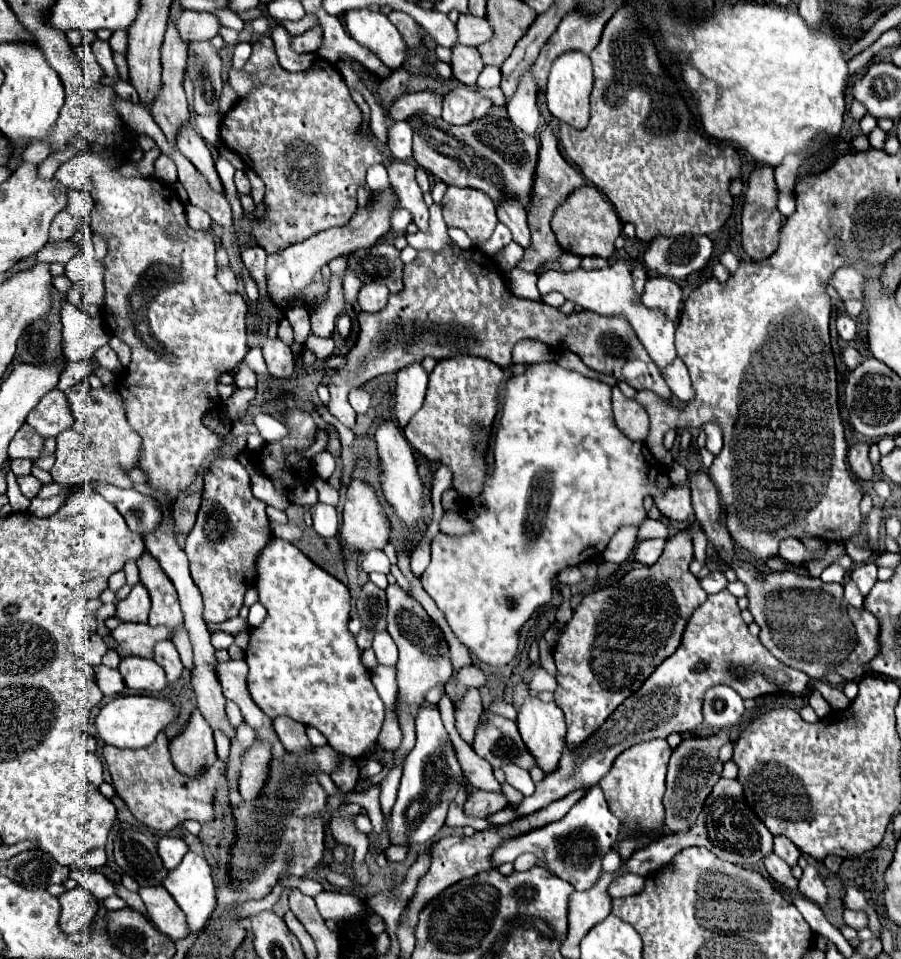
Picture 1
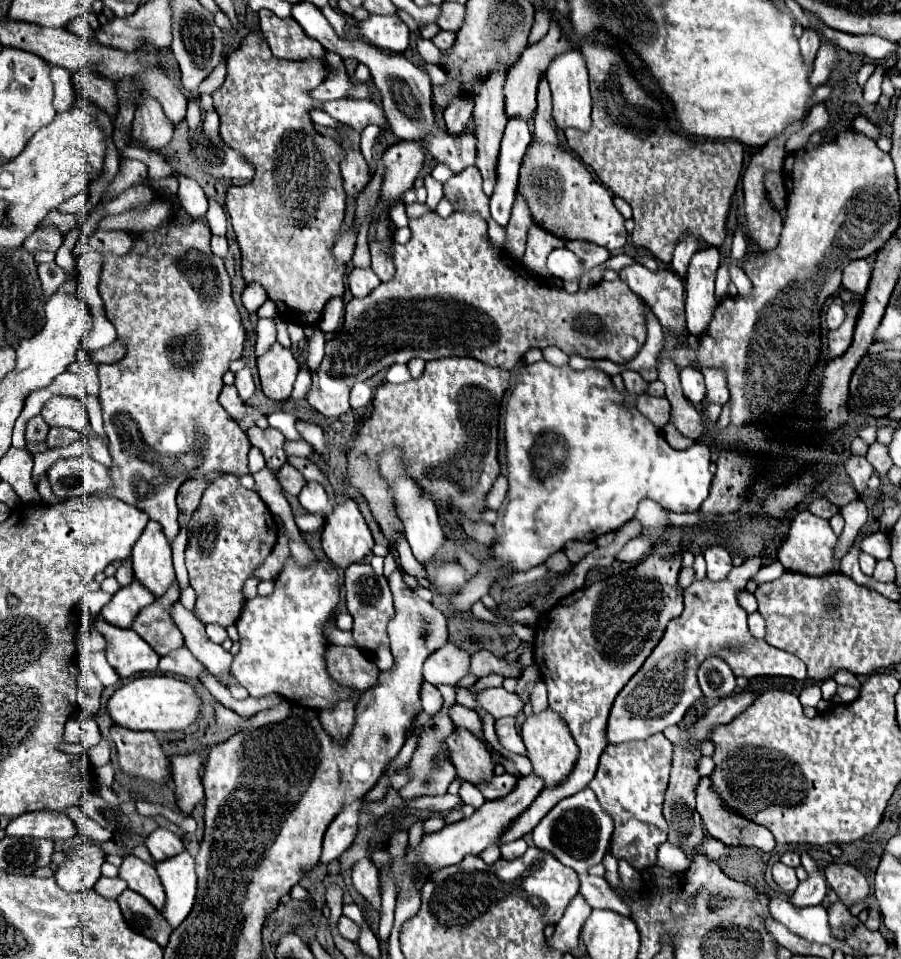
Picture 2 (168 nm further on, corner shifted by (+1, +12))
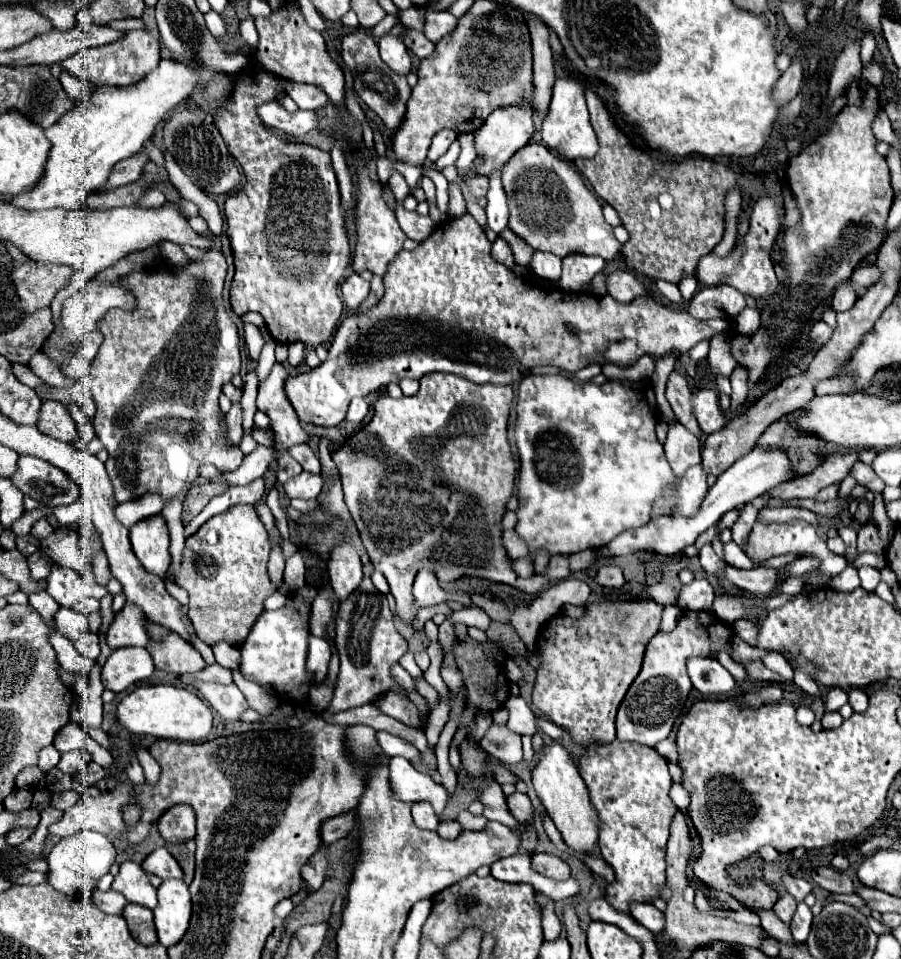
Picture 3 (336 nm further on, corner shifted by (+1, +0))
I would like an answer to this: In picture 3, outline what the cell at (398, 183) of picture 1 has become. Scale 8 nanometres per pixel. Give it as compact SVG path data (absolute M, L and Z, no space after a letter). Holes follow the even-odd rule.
M466 214L436 228L418 248L400 250L384 274L384 298L368 312L352 314L338 326L328 348L328 358L318 368L286 378L286 396L298 418L318 426L338 426L346 418L346 408L354 396L366 396L394 382L394 378L418 380L428 372L450 372L476 384L504 386L522 378L522 366L526 370L534 366L558 366L566 372L578 372L592 362L604 364L606 348L622 338L634 340L640 354L660 358L674 350L684 354L700 340L728 330L728 322L722 318L696 320L688 312L664 308L650 296L638 296L628 304L604 296L606 308L602 308L596 296L538 286L530 278L518 278L506 266L490 260L490 246L480 224Z

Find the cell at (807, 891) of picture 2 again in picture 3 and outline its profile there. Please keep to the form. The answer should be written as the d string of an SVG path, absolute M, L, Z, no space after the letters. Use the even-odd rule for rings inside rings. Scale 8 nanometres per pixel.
M802 902L798 904L798 910L792 918L792 924L790 924L790 930L792 930L792 936L796 942L804 942L810 934L810 926L812 926L812 912L810 908Z

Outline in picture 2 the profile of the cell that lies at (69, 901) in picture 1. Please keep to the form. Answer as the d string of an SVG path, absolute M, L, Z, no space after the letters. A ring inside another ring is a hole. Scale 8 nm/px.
M84 842L78 848L74 848L70 860L56 870L54 878L64 892L92 890L100 878L102 862L104 862L104 854L100 846Z

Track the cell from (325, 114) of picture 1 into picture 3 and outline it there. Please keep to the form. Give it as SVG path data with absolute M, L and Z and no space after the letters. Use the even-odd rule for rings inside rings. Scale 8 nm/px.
M258 64L242 70L226 110L218 112L216 116L216 126L228 144L230 154L240 162L246 176L244 188L226 200L226 234L230 238L236 268L230 286L230 306L236 314L246 314L250 310L262 314L266 328L276 342L302 342L304 346L318 346L332 338L338 318L342 316L338 288L350 262L350 248L344 230L340 190L334 168L330 166L330 154L314 146L284 142L268 132L262 120L258 120L256 108L260 104L284 96L282 82L286 80L270 74Z

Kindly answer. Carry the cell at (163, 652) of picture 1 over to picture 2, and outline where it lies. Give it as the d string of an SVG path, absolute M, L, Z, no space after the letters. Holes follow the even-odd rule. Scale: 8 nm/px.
M184 646L184 648L176 648L174 652L162 656L160 658L160 670L164 674L176 674L176 676L184 676L184 678L200 678L200 674L206 668Z

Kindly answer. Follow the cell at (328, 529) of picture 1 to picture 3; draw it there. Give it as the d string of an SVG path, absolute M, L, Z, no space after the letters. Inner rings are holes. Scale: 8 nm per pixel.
M300 472L298 476L294 476L292 480L288 480L284 484L284 490L290 498L304 498L304 500L312 500L320 494L322 490L322 478L320 474L312 474L312 472Z

